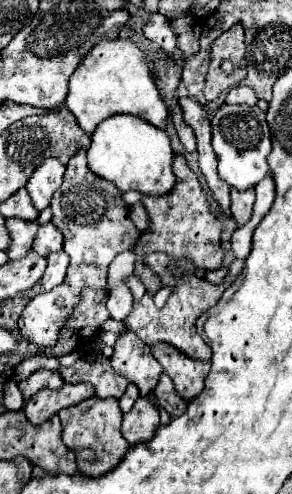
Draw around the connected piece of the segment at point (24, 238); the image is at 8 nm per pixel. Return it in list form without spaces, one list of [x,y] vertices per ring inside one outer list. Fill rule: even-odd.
[[[20,218],[6,220],[6,226],[8,226],[10,236],[12,236],[8,258],[10,260],[20,260],[22,256],[26,256],[26,252],[30,252],[32,242],[34,242],[36,232],[38,232],[40,226],[38,226],[36,220],[26,222],[26,220],[20,220]]]

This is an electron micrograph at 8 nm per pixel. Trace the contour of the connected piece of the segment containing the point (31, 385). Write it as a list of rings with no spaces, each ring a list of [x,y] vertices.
[[[38,368],[36,372],[32,372],[26,380],[18,382],[18,388],[24,396],[24,400],[28,400],[30,396],[34,396],[38,390],[44,388],[62,388],[64,380],[56,370],[46,370],[46,368]]]

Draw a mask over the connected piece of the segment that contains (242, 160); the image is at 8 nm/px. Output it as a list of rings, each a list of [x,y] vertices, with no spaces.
[[[224,104],[212,118],[212,148],[218,160],[218,174],[232,188],[248,190],[256,186],[268,174],[266,156],[270,154],[270,130],[266,114],[258,106],[246,104]]]

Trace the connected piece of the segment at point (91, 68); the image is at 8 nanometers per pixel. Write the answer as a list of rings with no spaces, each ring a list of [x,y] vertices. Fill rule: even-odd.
[[[100,40],[92,52],[80,62],[70,78],[70,90],[66,96],[66,108],[76,116],[78,126],[92,136],[96,126],[114,114],[132,114],[150,122],[156,128],[166,128],[168,108],[160,100],[148,62],[132,40]]]

